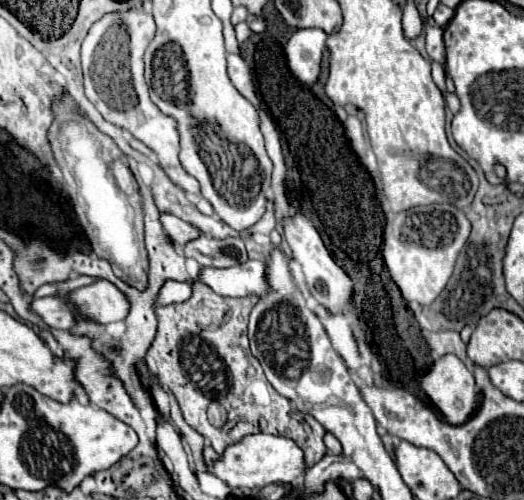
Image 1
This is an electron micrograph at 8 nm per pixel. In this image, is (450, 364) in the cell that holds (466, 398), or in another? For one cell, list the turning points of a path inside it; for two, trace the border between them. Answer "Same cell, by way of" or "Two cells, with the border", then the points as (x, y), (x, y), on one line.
Same cell, by way of (460, 381)

